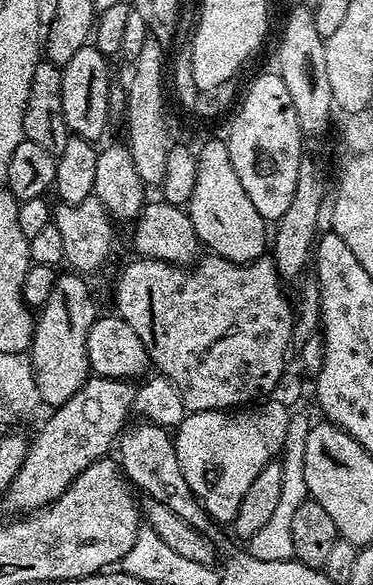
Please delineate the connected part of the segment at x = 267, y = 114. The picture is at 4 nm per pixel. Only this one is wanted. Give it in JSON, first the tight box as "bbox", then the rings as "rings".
{"bbox":[226,73,306,223],"rings":[[[279,73],[258,75],[249,84],[240,102],[240,111],[228,126],[226,141],[230,164],[234,164],[242,189],[265,223],[276,223],[292,203],[294,187],[298,185],[298,164],[306,154],[303,137],[298,112],[294,112],[294,100],[290,100],[290,92]]]}

